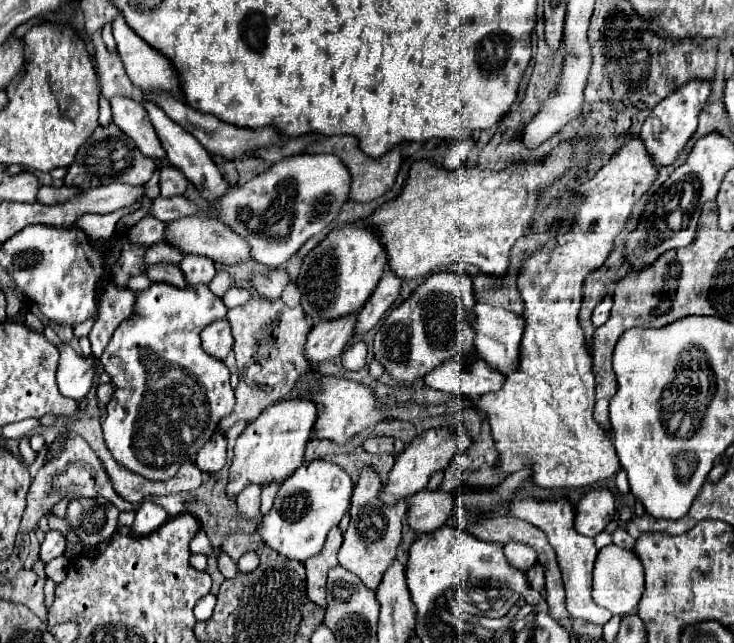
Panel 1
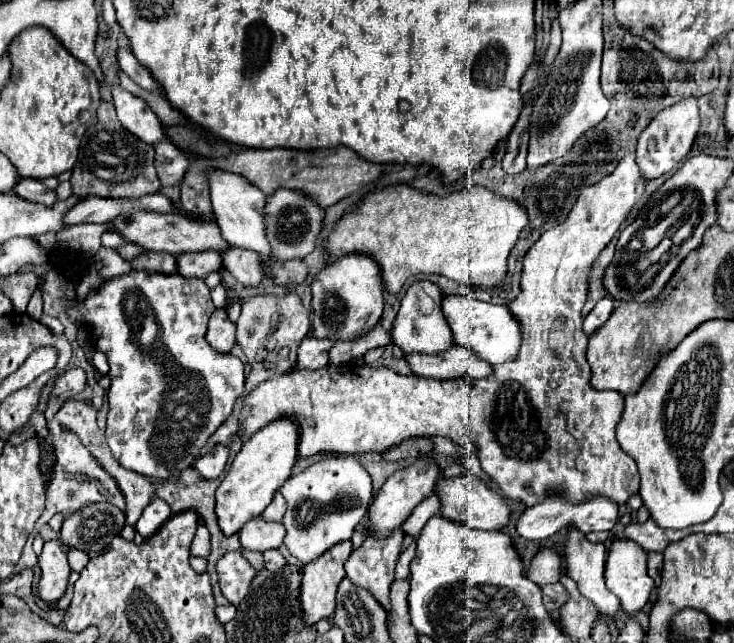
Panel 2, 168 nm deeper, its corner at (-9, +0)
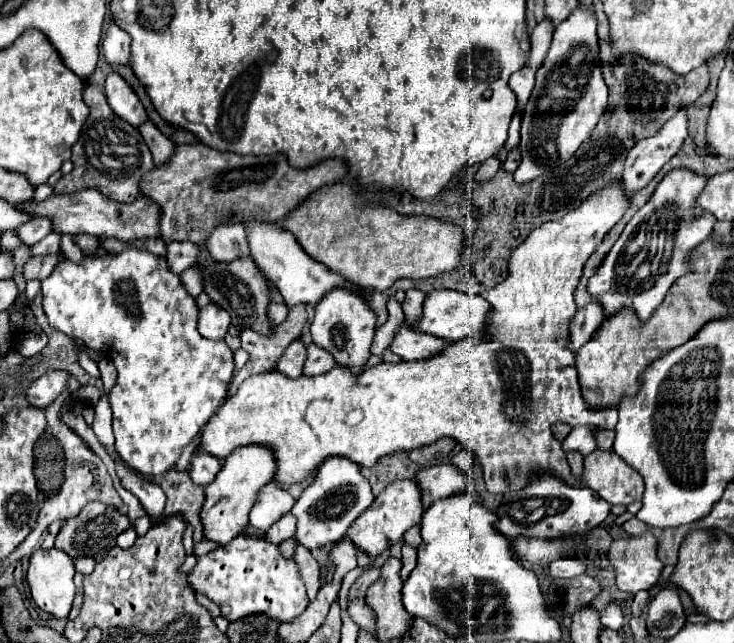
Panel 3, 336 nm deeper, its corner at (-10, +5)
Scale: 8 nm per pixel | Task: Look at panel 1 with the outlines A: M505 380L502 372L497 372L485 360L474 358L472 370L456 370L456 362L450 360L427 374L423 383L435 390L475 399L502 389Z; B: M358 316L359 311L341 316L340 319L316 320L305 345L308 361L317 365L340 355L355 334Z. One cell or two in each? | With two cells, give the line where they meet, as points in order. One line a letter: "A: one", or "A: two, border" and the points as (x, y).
A: one
B: one

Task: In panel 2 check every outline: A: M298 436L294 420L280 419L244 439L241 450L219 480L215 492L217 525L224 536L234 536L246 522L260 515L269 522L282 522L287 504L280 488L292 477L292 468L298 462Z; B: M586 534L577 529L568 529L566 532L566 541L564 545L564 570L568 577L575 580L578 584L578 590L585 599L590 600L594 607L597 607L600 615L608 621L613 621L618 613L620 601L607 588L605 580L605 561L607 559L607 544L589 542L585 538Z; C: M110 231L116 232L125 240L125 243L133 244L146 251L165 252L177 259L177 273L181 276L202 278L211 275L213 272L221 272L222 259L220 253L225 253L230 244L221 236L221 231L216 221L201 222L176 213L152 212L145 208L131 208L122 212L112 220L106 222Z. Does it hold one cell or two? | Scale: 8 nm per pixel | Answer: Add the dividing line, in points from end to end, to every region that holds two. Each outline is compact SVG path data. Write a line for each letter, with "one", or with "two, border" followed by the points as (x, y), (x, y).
A: two, border (279, 491), (272, 496), (270, 502), (259, 514)
B: one
C: two, border (219, 253), (212, 249), (206, 249), (203, 251), (180, 253), (176, 257)

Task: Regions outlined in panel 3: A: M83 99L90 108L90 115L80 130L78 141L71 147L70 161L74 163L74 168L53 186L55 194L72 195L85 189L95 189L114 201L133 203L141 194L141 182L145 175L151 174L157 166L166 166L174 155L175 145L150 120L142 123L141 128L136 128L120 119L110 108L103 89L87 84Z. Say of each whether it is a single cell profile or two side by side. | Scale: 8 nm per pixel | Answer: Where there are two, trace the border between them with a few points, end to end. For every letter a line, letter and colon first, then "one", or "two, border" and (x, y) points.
A: two, border (139, 128), (141, 137), (145, 141), (153, 163), (156, 166)

